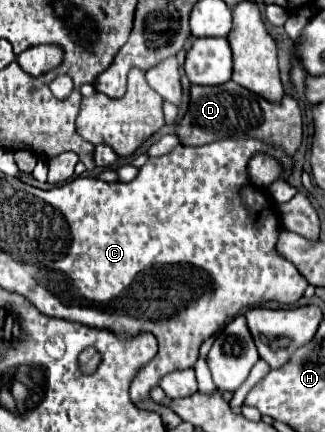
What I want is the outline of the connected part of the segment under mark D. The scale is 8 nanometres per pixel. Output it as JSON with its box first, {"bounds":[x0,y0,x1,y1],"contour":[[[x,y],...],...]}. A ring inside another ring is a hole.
{"bounds":[176,81,302,155],"contour":[[[234,81],[214,87],[190,85],[190,105],[176,129],[176,137],[182,145],[206,145],[218,139],[254,137],[272,145],[282,145],[286,153],[294,155],[302,143],[302,115],[296,99],[286,93],[278,103],[272,103]]]}

